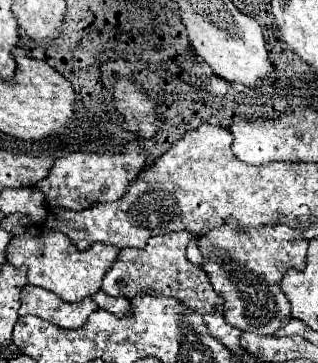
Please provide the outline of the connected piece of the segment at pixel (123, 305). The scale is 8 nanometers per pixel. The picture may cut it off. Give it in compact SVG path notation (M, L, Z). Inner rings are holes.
M98 291L92 295L92 299L98 303L100 309L106 309L110 313L114 313L116 317L126 317L130 315L130 303L126 297L110 297L104 291Z

